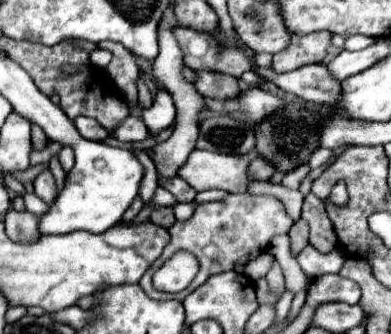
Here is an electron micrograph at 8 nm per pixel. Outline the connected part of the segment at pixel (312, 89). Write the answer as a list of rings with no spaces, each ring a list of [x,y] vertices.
[[[326,64],[302,66],[296,72],[286,72],[286,74],[278,74],[268,68],[258,68],[258,74],[306,102],[334,104],[340,98],[340,84],[328,72]]]

